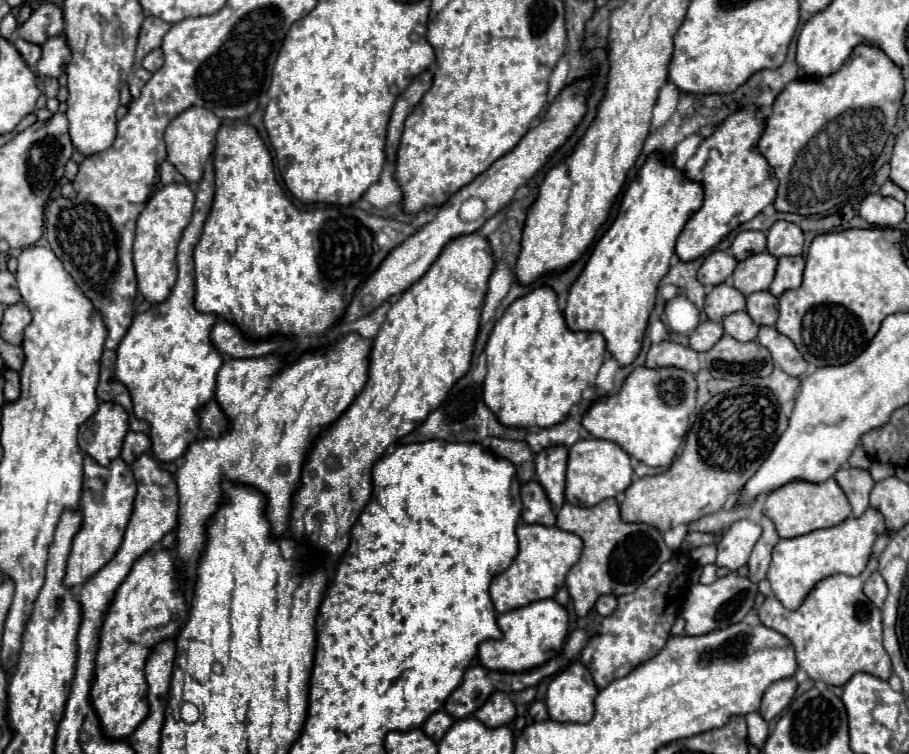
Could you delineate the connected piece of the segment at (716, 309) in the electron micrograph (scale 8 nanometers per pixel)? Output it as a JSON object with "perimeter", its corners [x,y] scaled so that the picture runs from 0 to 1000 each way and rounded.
{"perimeter":[[[804,375],[787,378],[776,394],[776,415],[782,426],[795,426],[800,418],[820,410],[820,391]]]}

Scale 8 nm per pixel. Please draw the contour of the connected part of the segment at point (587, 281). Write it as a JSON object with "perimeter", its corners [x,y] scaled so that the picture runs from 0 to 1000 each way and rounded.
{"perimeter":[[[716,206],[714,214],[705,221],[701,237],[694,240],[694,245],[690,248],[685,264],[683,264],[681,285],[677,288],[674,298],[657,320],[644,357],[639,359],[637,370],[630,375],[630,381],[626,383],[624,407],[619,415],[624,434],[628,439],[661,442],[666,447],[668,466],[681,481],[681,487],[694,484],[699,479],[699,473],[703,471],[712,423],[721,405],[725,373],[734,365],[736,346],[743,336],[743,320],[745,320],[747,309],[751,306],[754,296],[758,293],[758,288],[762,288],[762,282],[767,282],[771,269],[773,269],[773,251],[769,243],[758,240],[751,227],[743,224],[738,216],[734,216],[725,206]]]}

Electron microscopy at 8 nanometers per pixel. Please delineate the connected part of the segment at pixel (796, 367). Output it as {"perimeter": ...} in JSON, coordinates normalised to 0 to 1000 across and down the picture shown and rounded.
{"perimeter":[[[837,434],[833,452],[846,463],[853,484],[857,484],[864,495],[868,495],[870,500],[877,500],[877,503],[886,500],[886,495],[888,495],[886,476],[881,473],[881,468],[872,458],[872,452],[868,452],[864,444],[855,442],[853,434]]]}

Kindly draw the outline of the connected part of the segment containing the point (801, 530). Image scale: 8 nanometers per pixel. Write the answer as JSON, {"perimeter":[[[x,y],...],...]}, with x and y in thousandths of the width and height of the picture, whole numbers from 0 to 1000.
{"perimeter":[[[912,635],[903,643],[875,638],[875,641],[866,641],[844,656],[842,670],[839,670],[839,683],[850,691],[859,715],[870,715],[870,712],[892,707],[897,702],[923,696],[925,691],[936,686],[936,670],[919,635]]]}

